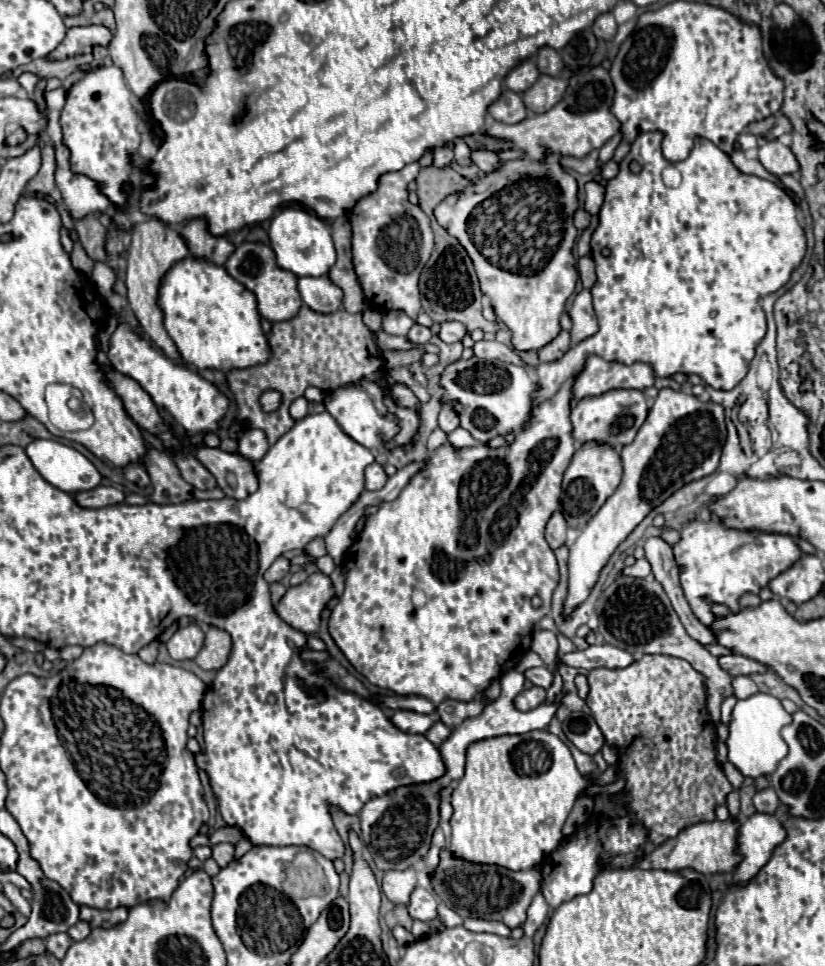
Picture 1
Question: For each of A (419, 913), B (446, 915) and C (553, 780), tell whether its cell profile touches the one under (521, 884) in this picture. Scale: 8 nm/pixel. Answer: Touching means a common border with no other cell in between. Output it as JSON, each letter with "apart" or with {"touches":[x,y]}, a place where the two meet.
{"A":{"touches":[435,893]},"B":{"touches":[452,908]},"C":{"touches":[486,864]}}

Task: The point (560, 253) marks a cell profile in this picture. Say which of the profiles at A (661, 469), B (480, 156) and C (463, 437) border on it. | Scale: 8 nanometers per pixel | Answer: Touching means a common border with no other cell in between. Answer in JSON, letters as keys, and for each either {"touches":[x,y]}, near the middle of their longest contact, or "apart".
{"A":"apart","B":{"touches":[495,170]},"C":"apart"}

